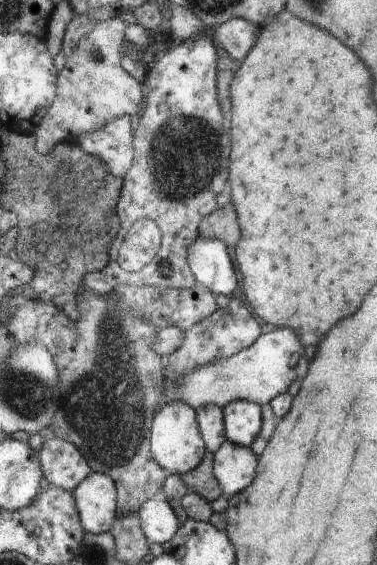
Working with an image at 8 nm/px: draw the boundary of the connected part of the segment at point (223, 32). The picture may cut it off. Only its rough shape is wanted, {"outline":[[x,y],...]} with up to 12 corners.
{"outline":[[236,18],[211,31],[231,59],[253,50],[255,25]]}

